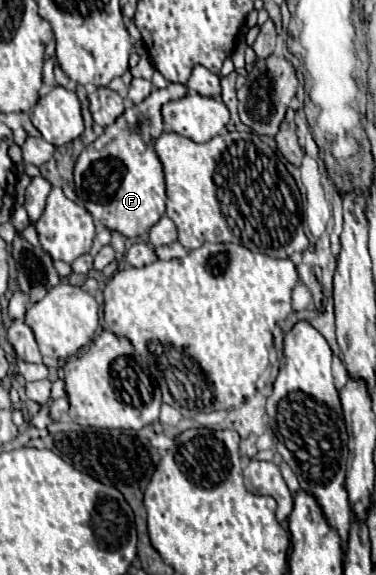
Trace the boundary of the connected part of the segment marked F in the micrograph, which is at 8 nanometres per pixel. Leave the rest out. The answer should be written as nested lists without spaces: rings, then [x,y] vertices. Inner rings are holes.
[[[170,83],[164,89],[154,89],[140,107],[136,105],[126,109],[92,145],[80,153],[74,165],[76,195],[100,227],[134,239],[148,233],[150,227],[164,215],[164,173],[152,143],[163,132],[162,105],[172,99],[182,99],[186,93],[188,89],[182,83]]]

